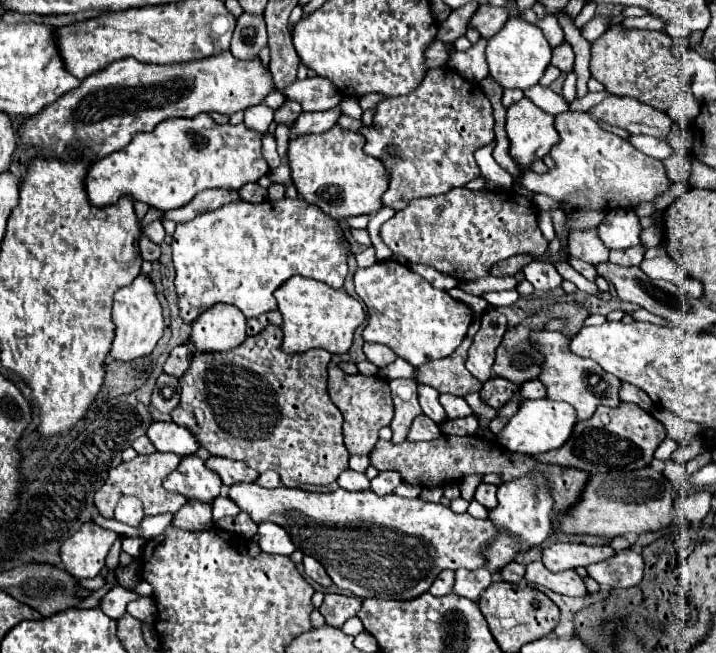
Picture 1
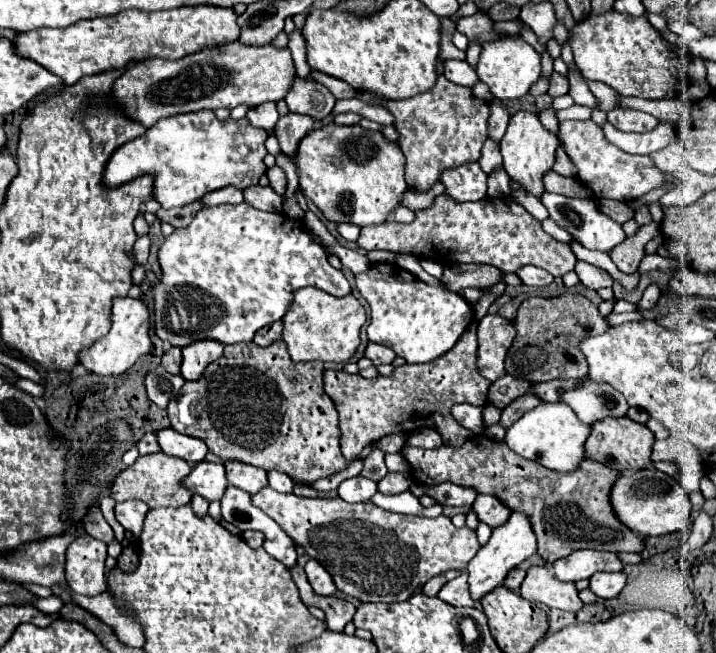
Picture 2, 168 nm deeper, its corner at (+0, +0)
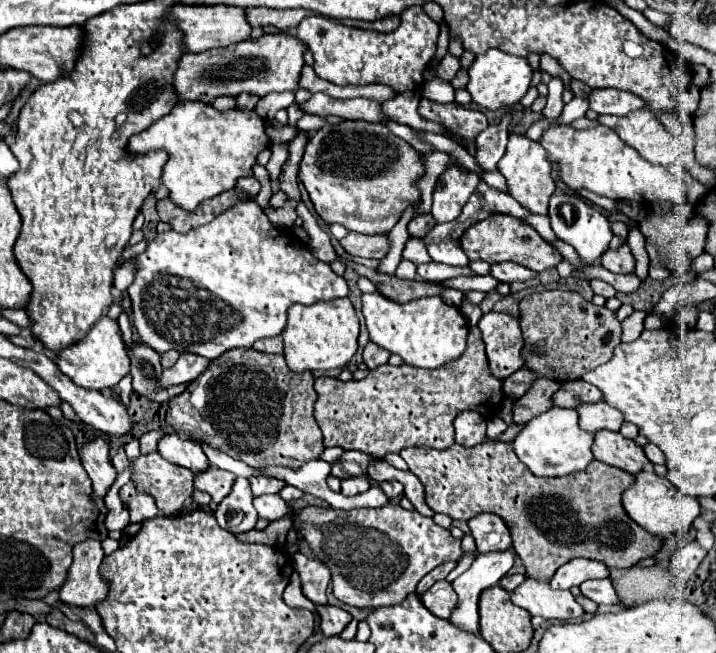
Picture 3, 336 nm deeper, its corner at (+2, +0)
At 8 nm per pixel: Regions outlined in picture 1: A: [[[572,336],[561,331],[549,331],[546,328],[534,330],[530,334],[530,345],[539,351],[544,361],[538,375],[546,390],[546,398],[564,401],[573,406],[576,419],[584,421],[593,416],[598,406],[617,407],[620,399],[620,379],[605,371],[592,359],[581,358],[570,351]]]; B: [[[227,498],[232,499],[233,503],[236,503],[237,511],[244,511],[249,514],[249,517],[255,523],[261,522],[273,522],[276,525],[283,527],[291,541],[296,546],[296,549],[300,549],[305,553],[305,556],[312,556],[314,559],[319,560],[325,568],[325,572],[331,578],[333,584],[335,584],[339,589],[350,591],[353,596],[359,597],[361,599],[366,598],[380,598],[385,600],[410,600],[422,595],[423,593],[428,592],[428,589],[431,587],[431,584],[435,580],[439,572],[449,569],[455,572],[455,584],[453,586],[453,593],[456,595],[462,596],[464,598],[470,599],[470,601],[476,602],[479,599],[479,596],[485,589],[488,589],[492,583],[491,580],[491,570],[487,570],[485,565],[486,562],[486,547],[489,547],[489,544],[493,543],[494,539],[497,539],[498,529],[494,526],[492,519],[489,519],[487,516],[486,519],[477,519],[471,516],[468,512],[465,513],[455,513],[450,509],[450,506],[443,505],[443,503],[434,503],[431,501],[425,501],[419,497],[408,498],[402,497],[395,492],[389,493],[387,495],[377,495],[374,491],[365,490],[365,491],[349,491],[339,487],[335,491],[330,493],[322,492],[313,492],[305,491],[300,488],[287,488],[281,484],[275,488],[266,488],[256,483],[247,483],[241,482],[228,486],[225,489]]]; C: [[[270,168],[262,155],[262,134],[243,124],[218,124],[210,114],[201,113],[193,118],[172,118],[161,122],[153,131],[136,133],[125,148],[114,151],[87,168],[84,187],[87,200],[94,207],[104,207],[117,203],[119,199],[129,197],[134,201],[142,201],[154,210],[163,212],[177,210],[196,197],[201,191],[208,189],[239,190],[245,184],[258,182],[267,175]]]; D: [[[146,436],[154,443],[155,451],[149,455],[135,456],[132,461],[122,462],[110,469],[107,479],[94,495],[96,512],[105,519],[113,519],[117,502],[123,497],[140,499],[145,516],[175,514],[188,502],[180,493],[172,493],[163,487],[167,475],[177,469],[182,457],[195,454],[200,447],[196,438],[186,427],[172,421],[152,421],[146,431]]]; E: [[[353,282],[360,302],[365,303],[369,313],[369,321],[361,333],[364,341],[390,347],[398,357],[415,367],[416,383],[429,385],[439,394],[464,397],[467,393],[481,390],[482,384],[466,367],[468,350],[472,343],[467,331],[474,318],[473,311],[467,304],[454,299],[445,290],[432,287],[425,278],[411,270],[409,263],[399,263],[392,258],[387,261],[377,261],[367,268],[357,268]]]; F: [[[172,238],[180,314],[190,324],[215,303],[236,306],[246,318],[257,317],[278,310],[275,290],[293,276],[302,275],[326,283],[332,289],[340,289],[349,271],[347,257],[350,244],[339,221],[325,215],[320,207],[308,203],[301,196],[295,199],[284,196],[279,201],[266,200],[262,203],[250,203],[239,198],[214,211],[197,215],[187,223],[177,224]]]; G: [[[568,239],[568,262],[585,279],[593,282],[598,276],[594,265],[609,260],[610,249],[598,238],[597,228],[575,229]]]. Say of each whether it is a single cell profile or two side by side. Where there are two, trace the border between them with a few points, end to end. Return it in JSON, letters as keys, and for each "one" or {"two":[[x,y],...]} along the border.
{"A":"one","B":{"two":[[483,568],[470,569],[462,567],[456,568],[453,571]]},"C":"one","D":{"two":[[155,450],[170,451],[181,457]]},"E":{"two":[[467,337],[451,354],[425,362],[415,368]]},"F":"one","G":{"two":[[568,256],[580,258],[593,265]]}}

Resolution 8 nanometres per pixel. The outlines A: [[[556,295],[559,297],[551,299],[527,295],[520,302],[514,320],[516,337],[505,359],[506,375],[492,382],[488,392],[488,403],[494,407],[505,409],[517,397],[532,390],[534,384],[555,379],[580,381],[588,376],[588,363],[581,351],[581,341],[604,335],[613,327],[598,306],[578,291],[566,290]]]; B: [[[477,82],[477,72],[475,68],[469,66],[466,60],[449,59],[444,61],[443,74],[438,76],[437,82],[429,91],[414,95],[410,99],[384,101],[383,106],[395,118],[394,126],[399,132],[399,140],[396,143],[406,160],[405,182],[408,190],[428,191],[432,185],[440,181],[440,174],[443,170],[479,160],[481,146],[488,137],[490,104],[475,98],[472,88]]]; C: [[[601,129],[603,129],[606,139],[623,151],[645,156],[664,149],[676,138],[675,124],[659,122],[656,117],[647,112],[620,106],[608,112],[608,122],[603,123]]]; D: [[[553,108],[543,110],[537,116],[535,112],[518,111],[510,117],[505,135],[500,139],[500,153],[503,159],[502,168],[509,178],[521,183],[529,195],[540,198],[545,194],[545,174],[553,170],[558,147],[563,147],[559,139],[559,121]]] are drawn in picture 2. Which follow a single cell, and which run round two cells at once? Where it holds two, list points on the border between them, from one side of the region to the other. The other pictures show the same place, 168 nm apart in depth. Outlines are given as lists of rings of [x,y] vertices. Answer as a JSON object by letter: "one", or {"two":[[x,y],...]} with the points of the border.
{"A":{"two":[[506,374],[513,374],[532,385]]},"B":{"two":[[441,74],[456,84],[471,88]]},"C":{"two":[[607,122],[621,130],[633,132],[650,130],[659,123]]},"D":{"two":[[538,116],[538,120],[557,139],[559,146]]}}

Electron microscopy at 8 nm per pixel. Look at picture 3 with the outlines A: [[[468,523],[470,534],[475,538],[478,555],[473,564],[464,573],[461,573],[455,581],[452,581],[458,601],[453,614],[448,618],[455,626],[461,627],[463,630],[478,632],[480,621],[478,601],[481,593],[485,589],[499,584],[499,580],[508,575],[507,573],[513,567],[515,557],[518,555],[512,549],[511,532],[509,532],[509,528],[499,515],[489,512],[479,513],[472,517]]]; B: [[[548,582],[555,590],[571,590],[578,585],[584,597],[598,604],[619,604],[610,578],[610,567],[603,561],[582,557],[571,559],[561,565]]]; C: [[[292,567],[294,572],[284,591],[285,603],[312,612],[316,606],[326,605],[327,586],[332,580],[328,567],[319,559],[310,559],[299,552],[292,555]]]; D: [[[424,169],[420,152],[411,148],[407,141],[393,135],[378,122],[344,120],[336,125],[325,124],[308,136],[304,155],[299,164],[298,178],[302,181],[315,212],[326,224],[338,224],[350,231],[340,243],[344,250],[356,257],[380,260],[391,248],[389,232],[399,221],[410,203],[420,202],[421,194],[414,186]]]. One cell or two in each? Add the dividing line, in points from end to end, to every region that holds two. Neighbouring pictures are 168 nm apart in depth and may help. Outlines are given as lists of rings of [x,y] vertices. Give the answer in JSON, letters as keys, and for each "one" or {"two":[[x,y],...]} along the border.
{"A":{"two":[[511,548],[490,550],[478,554]]},"B":{"two":[[609,578],[587,579],[580,586]]},"C":{"two":[[294,572],[298,575],[302,591],[316,605]]},"D":{"two":[[350,232],[356,231],[367,234],[388,232]]}}

